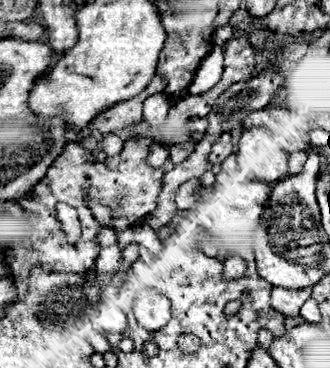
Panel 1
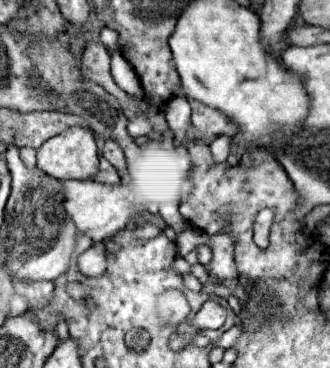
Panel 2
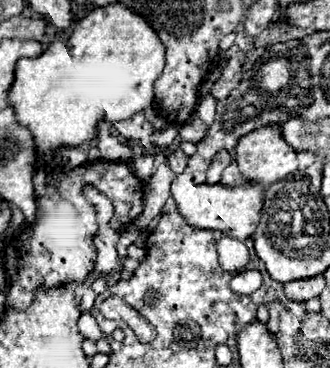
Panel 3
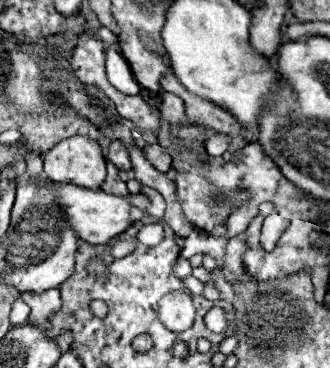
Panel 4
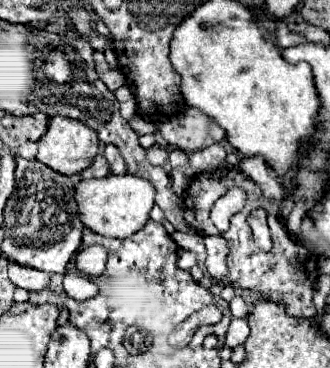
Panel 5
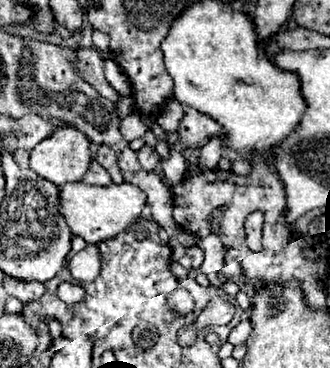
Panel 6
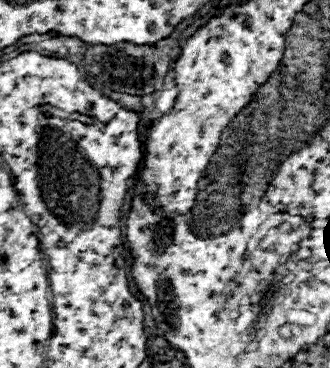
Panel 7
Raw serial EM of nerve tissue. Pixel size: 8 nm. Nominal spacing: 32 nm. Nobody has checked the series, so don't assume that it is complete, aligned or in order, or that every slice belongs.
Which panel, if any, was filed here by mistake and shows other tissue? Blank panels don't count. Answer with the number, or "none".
7

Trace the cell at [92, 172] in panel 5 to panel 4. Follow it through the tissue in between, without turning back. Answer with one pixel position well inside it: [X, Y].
[113, 185]

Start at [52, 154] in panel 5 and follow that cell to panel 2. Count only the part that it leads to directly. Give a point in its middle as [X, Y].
[73, 154]

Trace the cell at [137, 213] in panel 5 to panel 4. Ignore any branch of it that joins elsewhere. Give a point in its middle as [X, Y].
[97, 216]

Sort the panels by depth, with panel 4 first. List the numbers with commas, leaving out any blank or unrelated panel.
4, 1, 2, 6, 3, 5

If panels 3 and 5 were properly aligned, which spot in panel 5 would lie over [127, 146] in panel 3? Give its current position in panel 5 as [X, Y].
[197, 153]

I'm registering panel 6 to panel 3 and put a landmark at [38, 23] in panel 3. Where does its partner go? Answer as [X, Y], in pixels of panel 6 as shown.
[279, 33]

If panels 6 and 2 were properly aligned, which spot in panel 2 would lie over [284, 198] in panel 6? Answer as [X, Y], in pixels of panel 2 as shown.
[291, 195]

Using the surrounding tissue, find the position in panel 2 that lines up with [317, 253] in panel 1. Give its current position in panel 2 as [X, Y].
[8, 249]

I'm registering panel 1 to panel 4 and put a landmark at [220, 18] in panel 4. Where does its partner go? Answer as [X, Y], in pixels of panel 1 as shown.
[107, 18]

